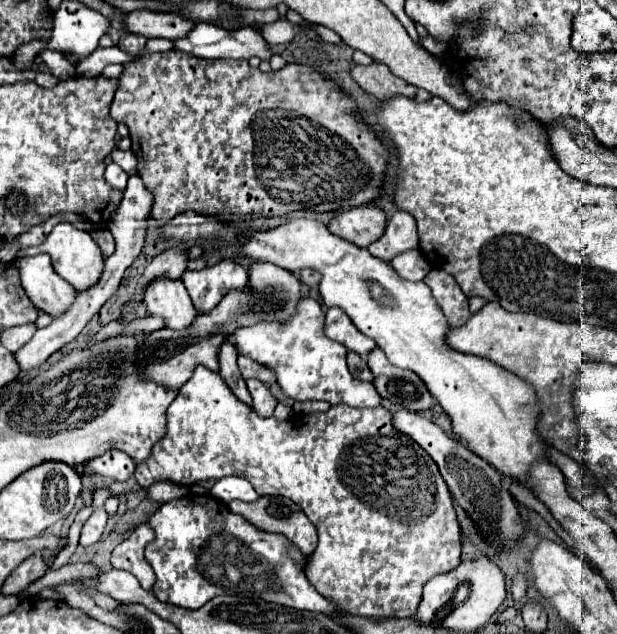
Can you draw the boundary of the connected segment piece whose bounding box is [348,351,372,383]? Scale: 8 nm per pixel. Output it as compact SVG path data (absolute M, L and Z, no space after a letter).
M352 351L348 353L348 369L356 379L368 381L368 383L372 381L372 373L370 373L370 369L366 365L366 359L358 359L356 353L352 353Z

